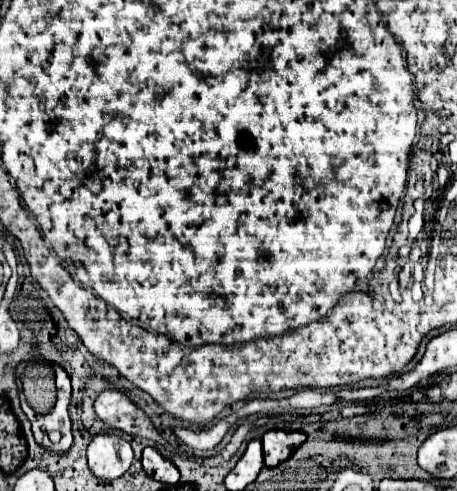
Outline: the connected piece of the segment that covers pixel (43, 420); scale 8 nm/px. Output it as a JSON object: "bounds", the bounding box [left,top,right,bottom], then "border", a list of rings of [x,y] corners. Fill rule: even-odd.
{"bounds":[16,364,73,452],"border":[[[53,364],[53,368],[55,368],[55,377],[57,377],[57,402],[47,414],[37,414],[30,407],[23,394],[21,379],[17,378],[16,383],[21,408],[29,418],[35,440],[47,450],[67,452],[69,446],[73,444],[71,418],[69,418],[69,412],[67,412],[69,398],[71,398],[71,380],[59,364]]]}

